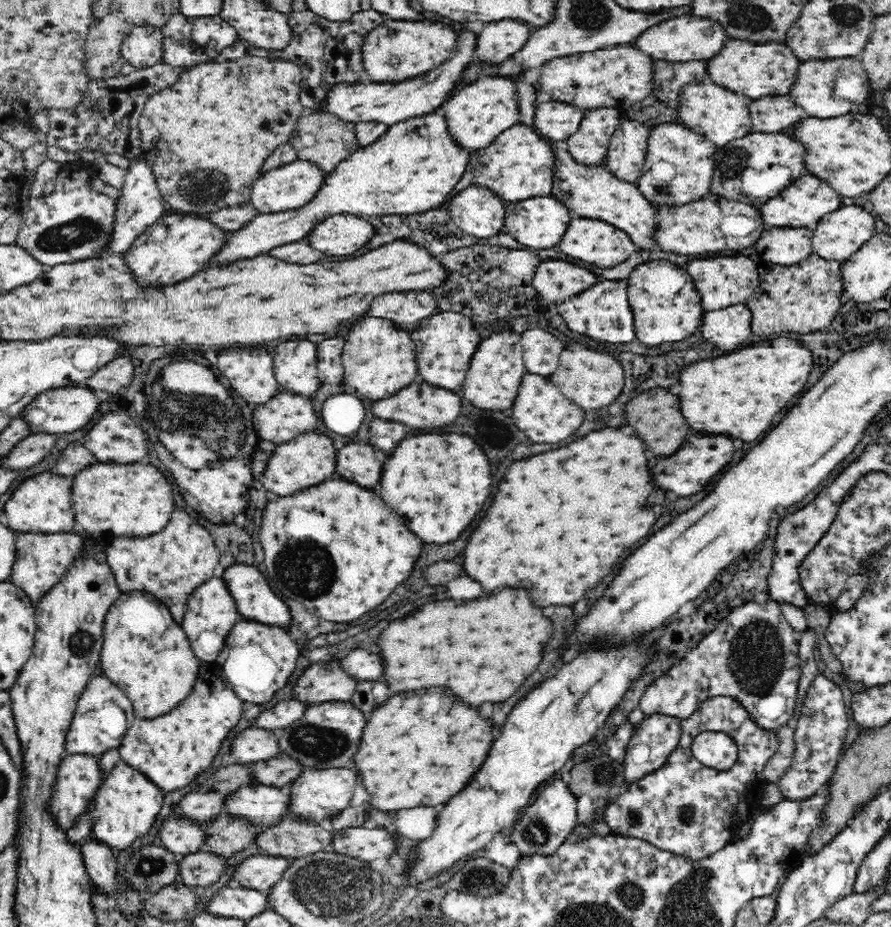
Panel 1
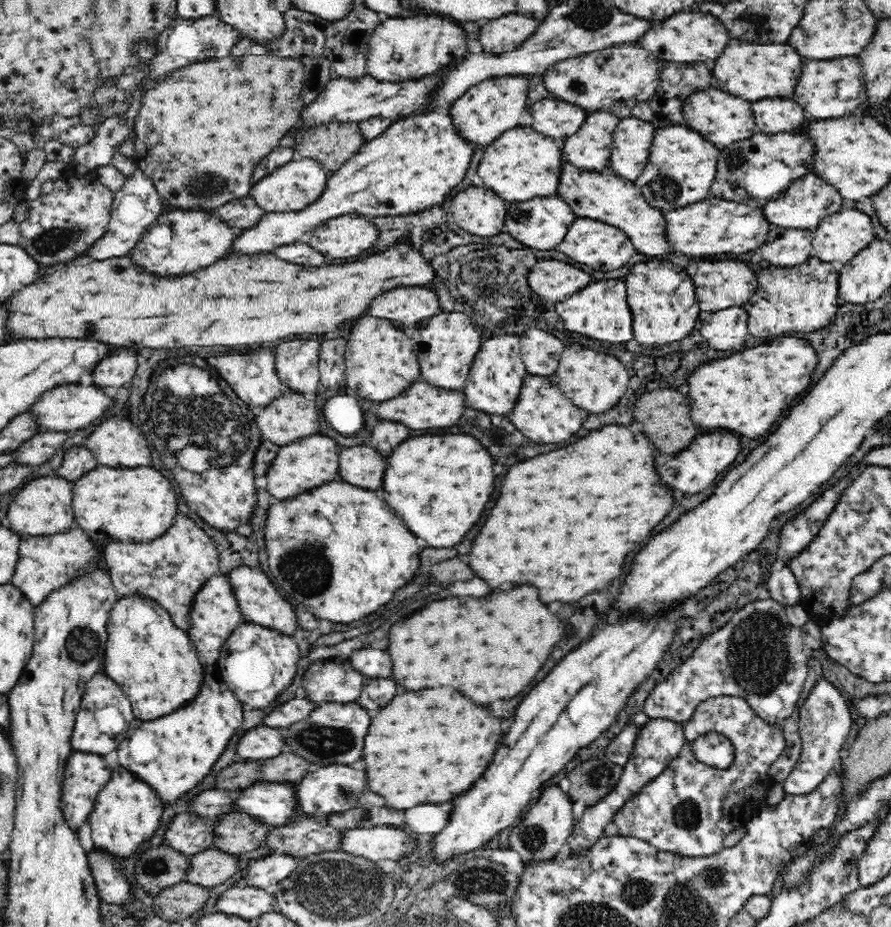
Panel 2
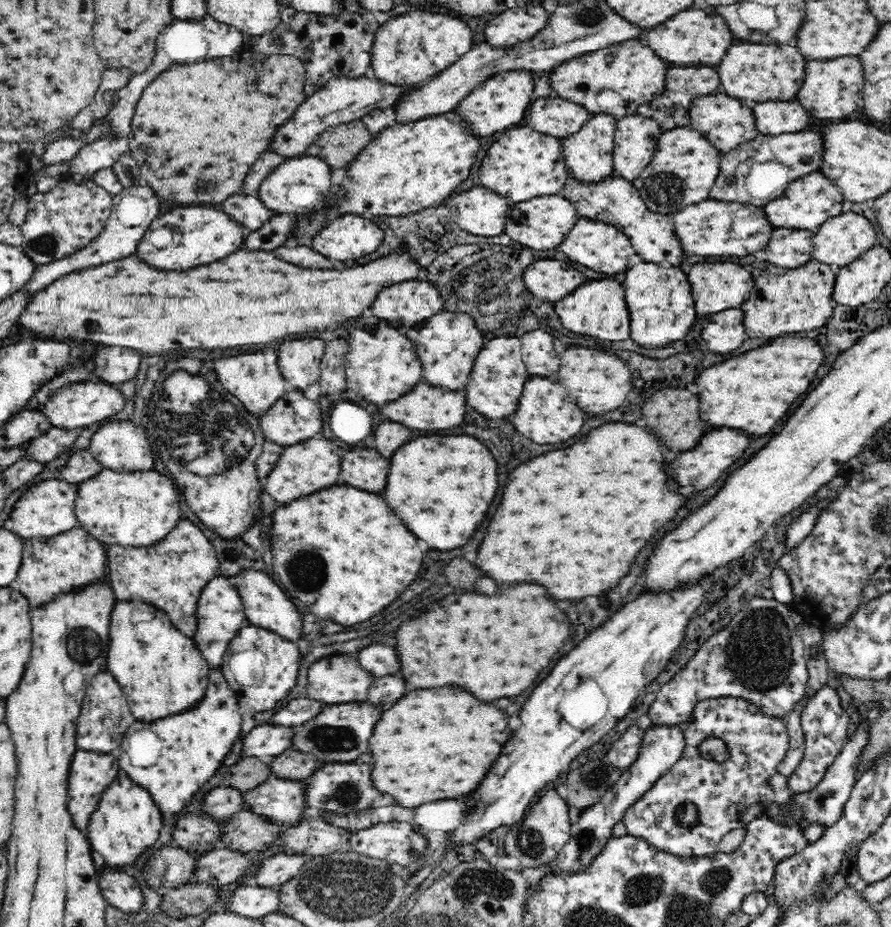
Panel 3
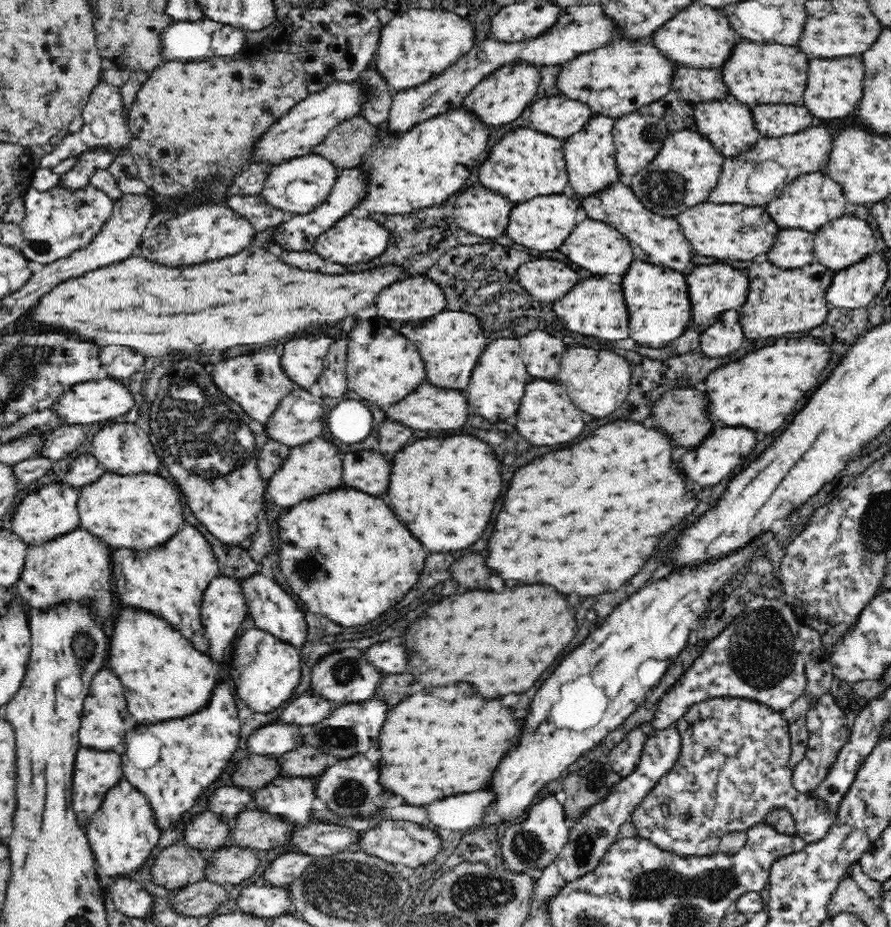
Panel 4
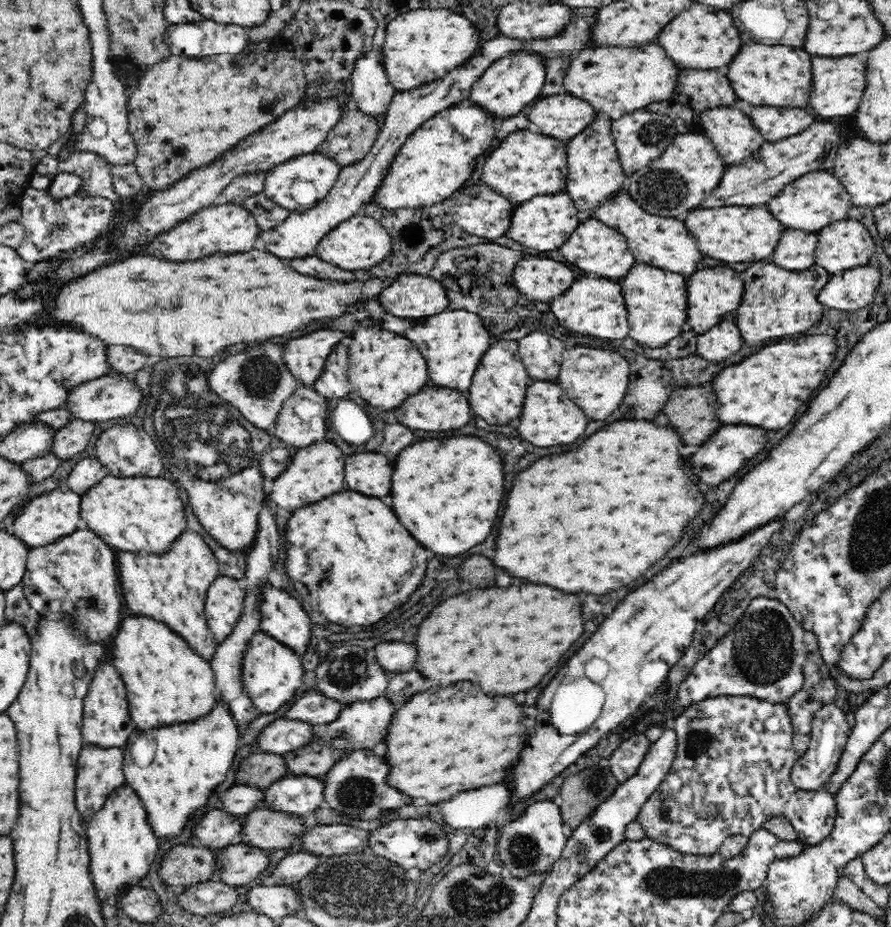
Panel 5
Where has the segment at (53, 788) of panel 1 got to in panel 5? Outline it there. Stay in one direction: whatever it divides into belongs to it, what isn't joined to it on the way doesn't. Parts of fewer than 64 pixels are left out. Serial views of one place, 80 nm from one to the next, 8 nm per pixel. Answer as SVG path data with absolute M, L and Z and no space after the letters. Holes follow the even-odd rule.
M84 745L79 751L76 766L75 805L84 824L89 823L94 814L103 807L107 795L118 786L122 786L122 782L126 782L122 774L122 762L124 762L124 752L120 748L102 750L98 746Z

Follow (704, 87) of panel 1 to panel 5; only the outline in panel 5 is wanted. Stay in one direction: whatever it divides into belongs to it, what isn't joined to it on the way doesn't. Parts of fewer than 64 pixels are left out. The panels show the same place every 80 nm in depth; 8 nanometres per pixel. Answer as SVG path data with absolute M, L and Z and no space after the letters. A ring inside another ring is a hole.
M707 107L699 112L699 124L727 164L742 162L766 141L751 118L736 107Z

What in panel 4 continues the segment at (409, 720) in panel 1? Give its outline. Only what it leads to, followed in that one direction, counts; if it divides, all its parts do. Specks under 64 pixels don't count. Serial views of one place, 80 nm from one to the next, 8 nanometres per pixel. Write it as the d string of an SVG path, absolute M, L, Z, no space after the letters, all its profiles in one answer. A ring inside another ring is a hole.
M472 686L426 688L388 712L380 732L380 784L417 807L452 794L482 790L502 754L518 742L520 732L510 708L500 700L484 700Z

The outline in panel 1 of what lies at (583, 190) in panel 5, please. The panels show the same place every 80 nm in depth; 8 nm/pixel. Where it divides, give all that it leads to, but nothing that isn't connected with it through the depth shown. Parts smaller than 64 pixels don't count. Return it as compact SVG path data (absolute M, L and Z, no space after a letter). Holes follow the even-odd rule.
M604 106L583 110L578 130L566 140L568 150L578 162L601 164L604 161L609 140L624 121L622 113Z

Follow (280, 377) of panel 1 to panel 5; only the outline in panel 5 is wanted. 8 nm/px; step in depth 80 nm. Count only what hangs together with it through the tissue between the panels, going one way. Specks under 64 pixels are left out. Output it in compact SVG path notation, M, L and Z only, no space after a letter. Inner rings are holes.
M316 330L308 336L294 338L284 348L283 362L301 386L315 384L330 350L334 350L342 338L346 336L340 330Z

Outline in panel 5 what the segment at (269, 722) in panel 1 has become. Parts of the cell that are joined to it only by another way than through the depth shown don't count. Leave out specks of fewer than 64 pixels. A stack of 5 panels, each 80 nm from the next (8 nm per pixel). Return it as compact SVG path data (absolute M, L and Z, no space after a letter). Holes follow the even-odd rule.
M312 691L296 700L283 716L290 720L308 722L311 725L326 725L339 714L343 707L344 705L341 702L322 695L320 692Z

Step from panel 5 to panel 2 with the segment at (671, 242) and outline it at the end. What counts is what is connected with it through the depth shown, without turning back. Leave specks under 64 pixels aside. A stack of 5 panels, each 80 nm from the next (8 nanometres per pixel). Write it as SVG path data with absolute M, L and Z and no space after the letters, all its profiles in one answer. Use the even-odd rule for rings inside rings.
M562 152L562 166L560 166L560 178L558 178L558 188L556 194L570 204L572 212L578 218L592 218L606 224L620 228L622 232L626 232L632 240L632 244L636 246L638 253L647 255L657 259L658 254L671 252L664 237L664 217L662 211L654 208L640 194L639 188L635 182L616 176L614 172L609 170L586 170L574 166Z

